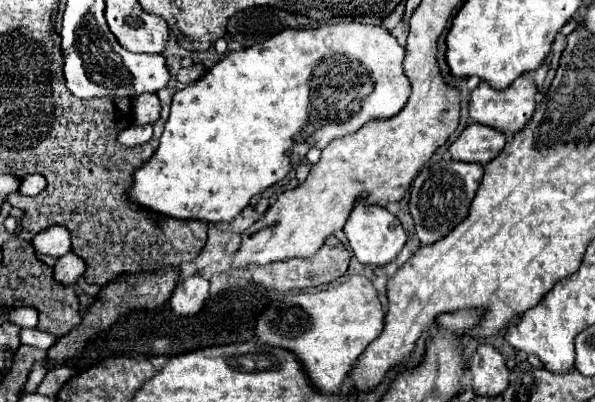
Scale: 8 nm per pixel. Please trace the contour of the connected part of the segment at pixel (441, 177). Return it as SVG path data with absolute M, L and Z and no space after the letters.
M438 160L426 166L410 188L410 214L416 224L416 236L422 246L434 244L442 240L448 232L452 232L470 212L470 204L476 196L476 190L482 182L484 166L470 162L454 162L454 160Z

